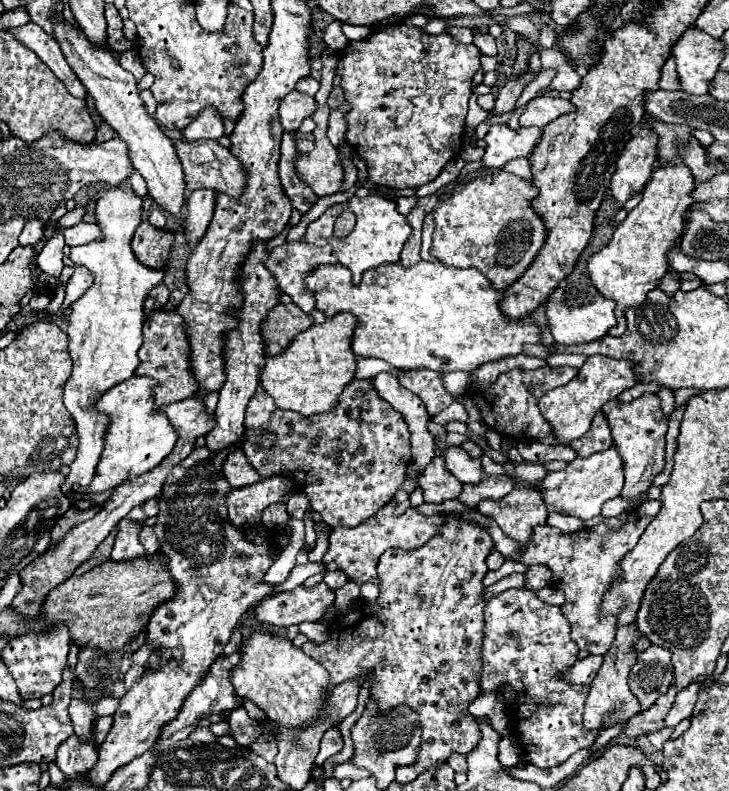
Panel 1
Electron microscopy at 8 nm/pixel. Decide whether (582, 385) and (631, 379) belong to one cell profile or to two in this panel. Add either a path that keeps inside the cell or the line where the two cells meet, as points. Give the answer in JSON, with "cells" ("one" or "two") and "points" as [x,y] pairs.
{"cells":"one","points":[[591,395]]}

